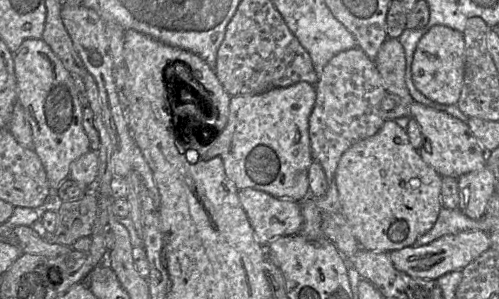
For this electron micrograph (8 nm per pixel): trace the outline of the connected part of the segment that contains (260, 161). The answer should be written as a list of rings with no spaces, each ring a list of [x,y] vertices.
[[[300,81],[261,93],[231,96],[228,120],[208,154],[222,158],[225,174],[238,189],[254,188],[278,198],[300,202],[309,195],[308,171],[313,160],[309,138],[309,117],[316,101],[315,85]]]

